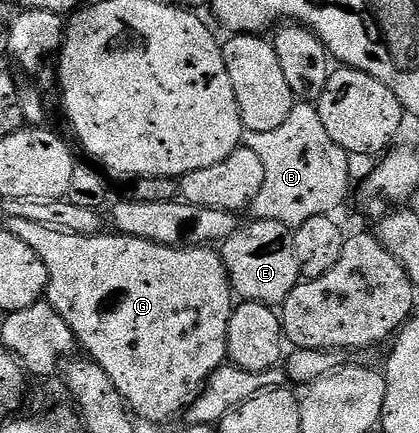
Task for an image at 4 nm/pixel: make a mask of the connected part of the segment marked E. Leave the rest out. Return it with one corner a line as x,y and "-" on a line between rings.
253,221
250,224
246,231
245,228
238,229
225,240
220,248
221,259
229,274
229,284
242,300
276,308
303,279
299,257
295,257
293,231
279,221

